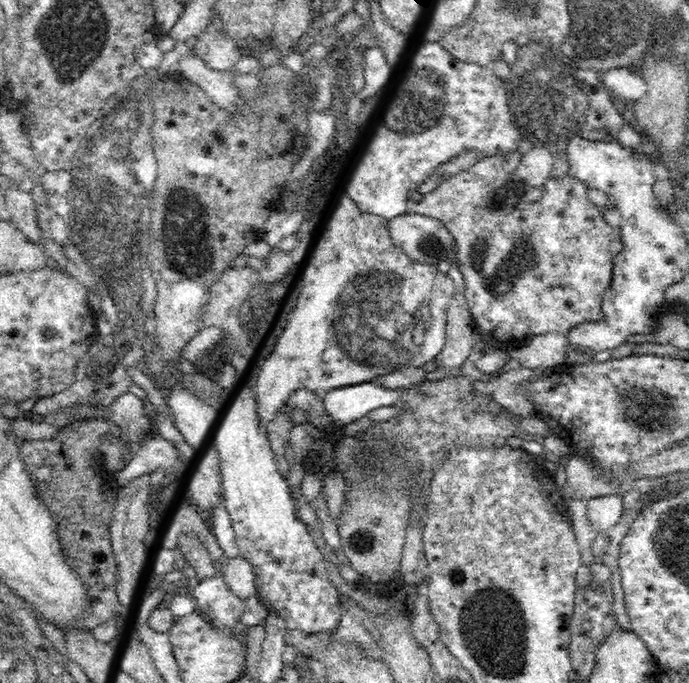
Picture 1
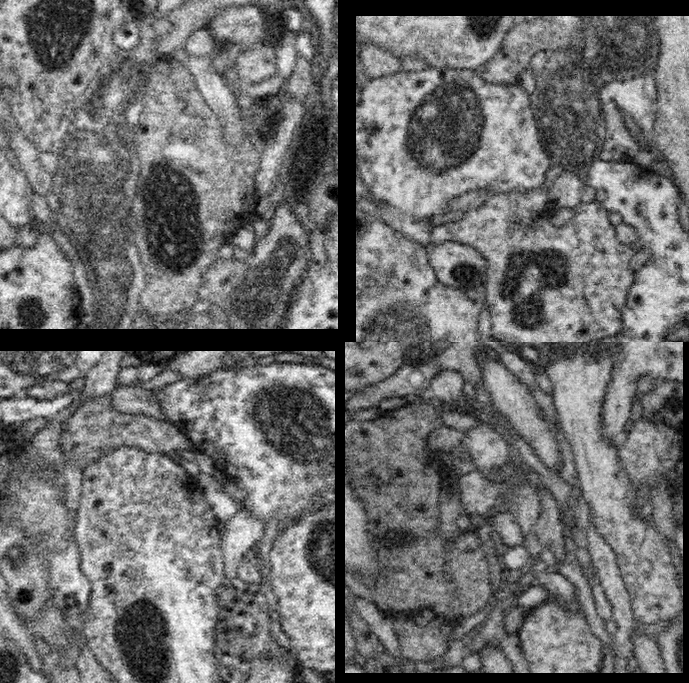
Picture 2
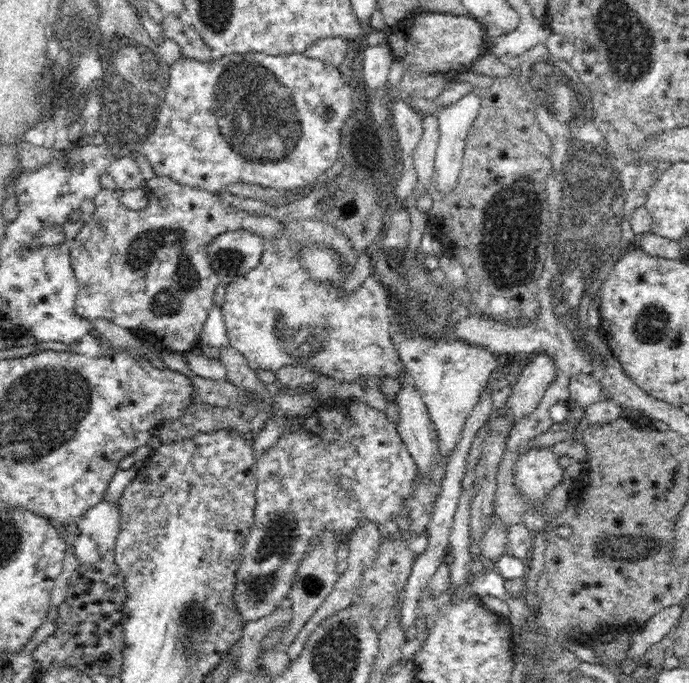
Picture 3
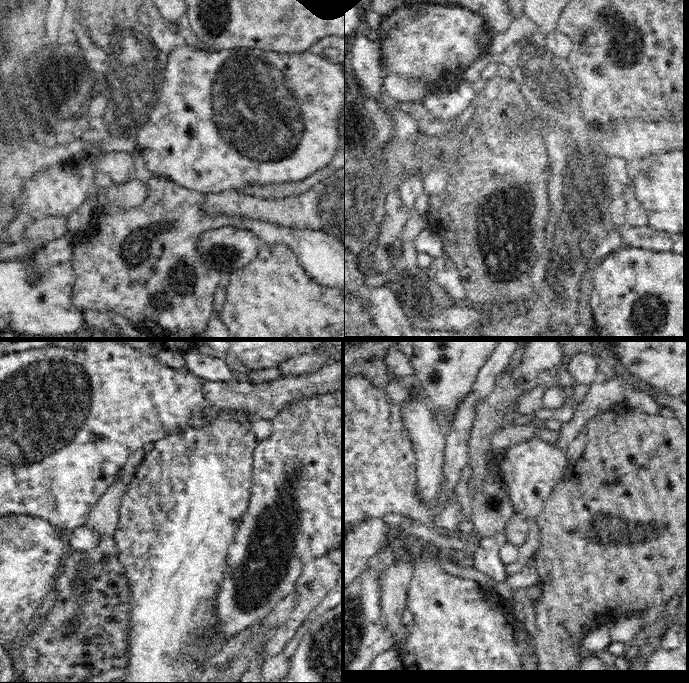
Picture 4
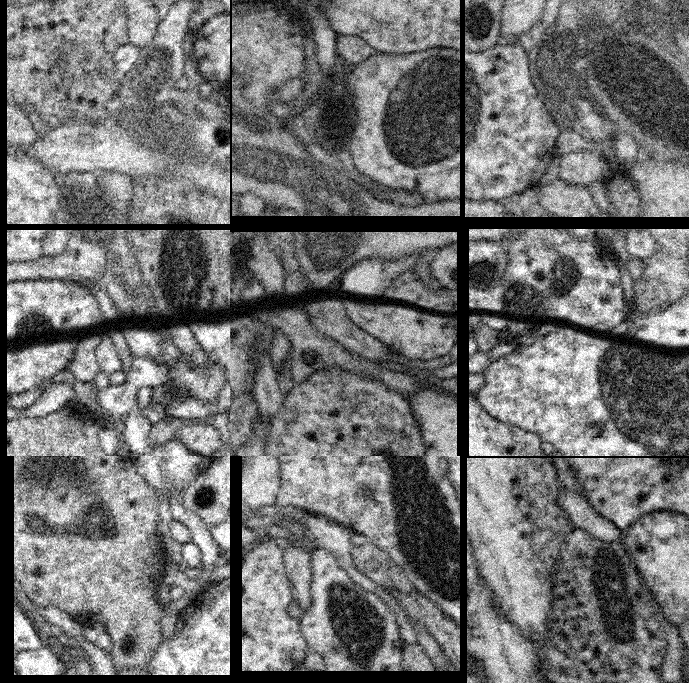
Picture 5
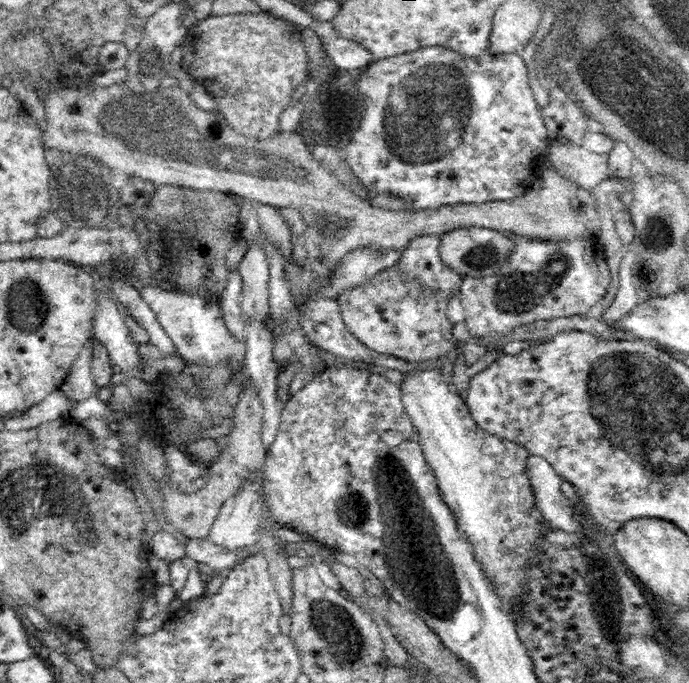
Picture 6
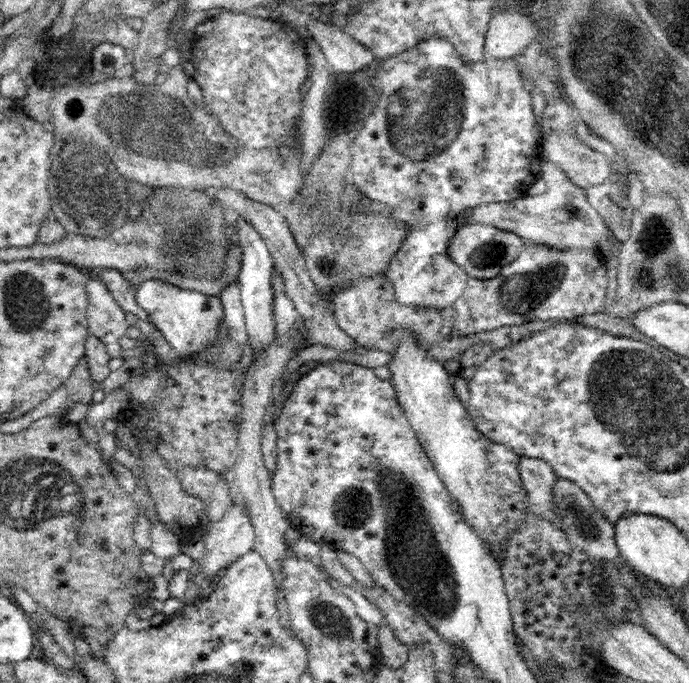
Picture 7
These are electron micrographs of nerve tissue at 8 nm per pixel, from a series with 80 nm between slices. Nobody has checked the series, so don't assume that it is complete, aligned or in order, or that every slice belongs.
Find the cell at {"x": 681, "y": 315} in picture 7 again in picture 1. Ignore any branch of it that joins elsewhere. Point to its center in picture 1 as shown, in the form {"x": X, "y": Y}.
{"x": 655, "y": 253}

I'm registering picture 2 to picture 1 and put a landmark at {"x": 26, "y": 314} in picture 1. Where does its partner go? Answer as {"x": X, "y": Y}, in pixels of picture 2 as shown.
{"x": 10, "y": 297}

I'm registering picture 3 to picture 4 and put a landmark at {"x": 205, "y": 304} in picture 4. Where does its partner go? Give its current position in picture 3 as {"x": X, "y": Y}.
{"x": 206, "y": 309}

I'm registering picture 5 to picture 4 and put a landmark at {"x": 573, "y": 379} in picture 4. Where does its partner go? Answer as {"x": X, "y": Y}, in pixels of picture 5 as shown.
{"x": 119, "y": 376}

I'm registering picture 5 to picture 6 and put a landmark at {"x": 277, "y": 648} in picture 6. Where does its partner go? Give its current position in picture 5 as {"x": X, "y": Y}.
{"x": 289, "y": 630}

